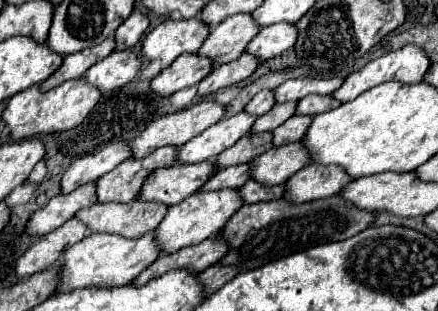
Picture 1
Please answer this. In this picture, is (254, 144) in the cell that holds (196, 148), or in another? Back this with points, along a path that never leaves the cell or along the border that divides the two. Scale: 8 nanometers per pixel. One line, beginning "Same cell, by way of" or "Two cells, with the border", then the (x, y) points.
Two cells, with the border (213, 160), (219, 153), (235, 145), (243, 135), (248, 135), (250, 132)

